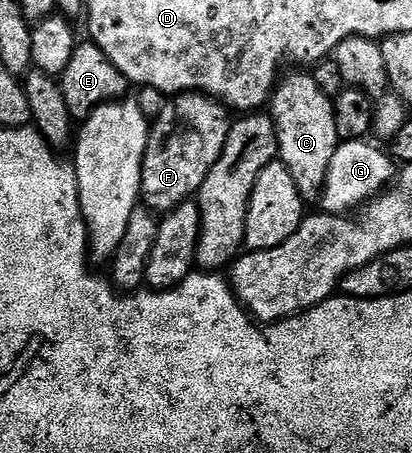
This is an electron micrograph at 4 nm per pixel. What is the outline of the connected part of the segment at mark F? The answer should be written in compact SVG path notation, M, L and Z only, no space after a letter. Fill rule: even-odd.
M195 99L191 105L191 122L186 125L171 113L163 113L150 122L151 134L145 147L141 171L141 201L156 214L166 215L181 203L198 194L201 183L213 171L213 163L221 159L228 126L219 118L220 106L207 99Z

